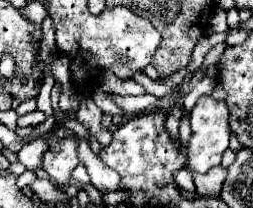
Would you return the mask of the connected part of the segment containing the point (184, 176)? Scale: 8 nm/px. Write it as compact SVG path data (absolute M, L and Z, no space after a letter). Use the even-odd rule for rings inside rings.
M183 168L175 172L174 179L179 185L179 187L181 187L182 189L185 189L191 192L194 192L196 190L196 187L193 182L193 178L191 177L191 174L186 168Z

